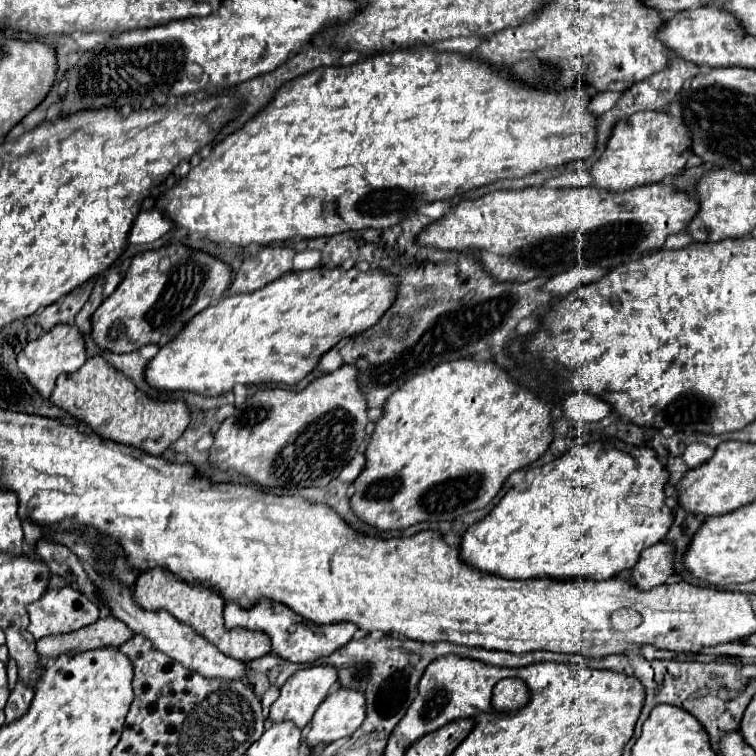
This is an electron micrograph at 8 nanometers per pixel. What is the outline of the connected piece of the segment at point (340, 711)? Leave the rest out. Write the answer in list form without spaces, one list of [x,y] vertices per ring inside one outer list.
[[[339,687],[325,697],[311,719],[307,745],[333,743],[353,735],[365,719],[365,695],[359,689]]]

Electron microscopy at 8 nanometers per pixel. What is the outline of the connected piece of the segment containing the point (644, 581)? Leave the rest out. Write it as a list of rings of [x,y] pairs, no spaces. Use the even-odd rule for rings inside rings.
[[[661,541],[657,545],[649,547],[639,557],[639,563],[631,569],[631,573],[633,573],[631,581],[643,591],[649,591],[651,587],[659,587],[659,585],[667,583],[669,577],[675,573],[673,555],[675,555],[675,547],[667,541]]]

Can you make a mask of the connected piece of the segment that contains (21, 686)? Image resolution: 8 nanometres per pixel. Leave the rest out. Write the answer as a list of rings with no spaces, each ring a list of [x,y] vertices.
[[[17,681],[15,689],[11,691],[11,697],[9,697],[7,705],[5,705],[5,715],[7,715],[7,721],[9,721],[9,723],[11,723],[15,717],[19,719],[21,715],[27,713],[33,695],[35,695],[35,691],[33,691],[31,685],[27,685],[27,683],[23,683],[23,681]]]

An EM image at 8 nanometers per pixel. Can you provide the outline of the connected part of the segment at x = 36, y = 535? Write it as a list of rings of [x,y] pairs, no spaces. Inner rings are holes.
[[[23,521],[22,528],[29,550],[34,551],[35,543],[43,536],[41,527],[31,521]]]

